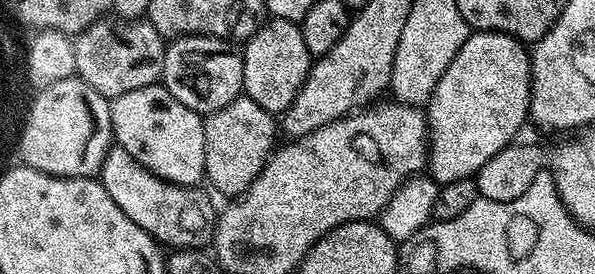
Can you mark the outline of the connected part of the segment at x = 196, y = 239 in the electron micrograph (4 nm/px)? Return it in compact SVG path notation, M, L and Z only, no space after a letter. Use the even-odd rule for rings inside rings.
M115 144L108 150L98 178L114 204L159 243L170 243L178 250L198 250L213 241L218 210L201 187L163 182L134 160L130 152Z

